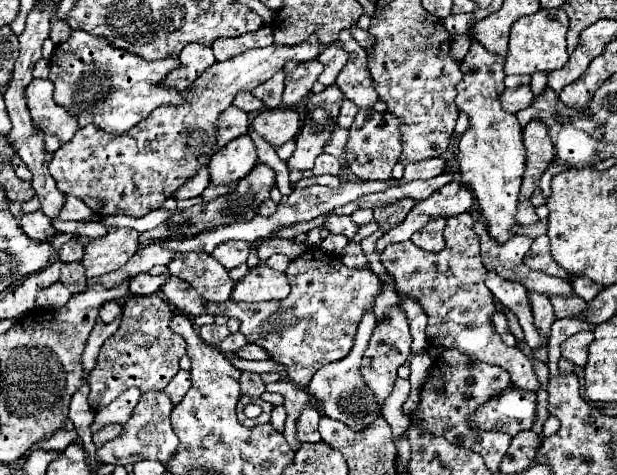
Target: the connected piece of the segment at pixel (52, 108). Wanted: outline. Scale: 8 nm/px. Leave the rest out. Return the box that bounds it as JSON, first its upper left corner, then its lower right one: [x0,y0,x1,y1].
[26,80,78,154]

